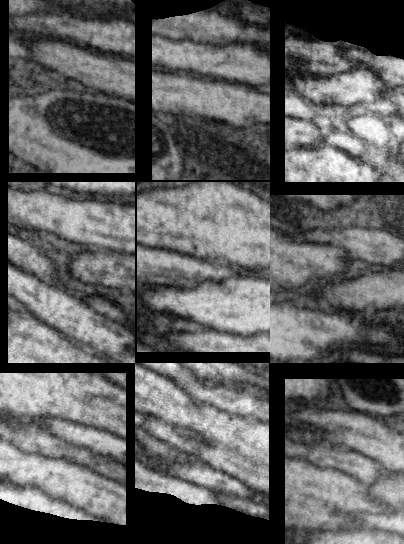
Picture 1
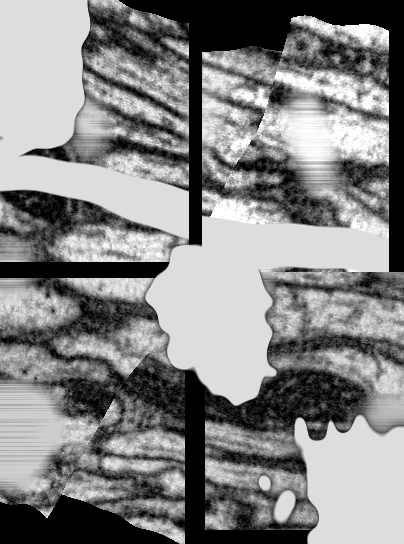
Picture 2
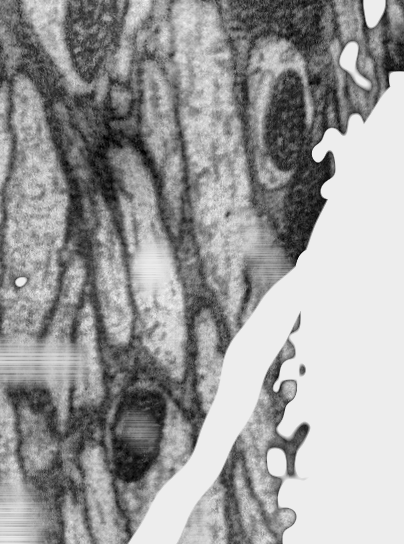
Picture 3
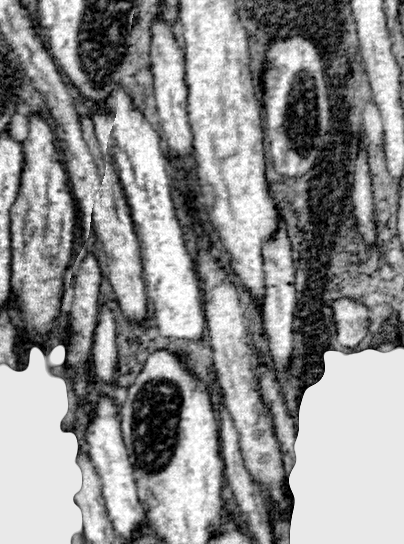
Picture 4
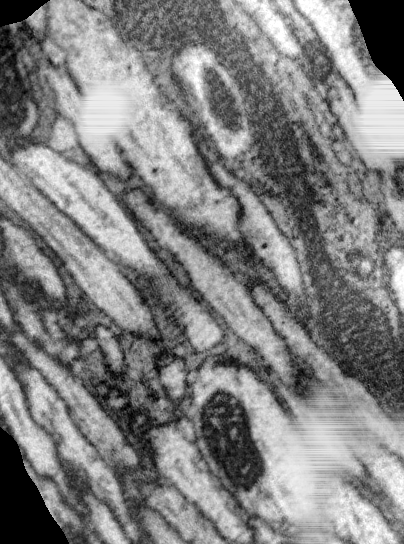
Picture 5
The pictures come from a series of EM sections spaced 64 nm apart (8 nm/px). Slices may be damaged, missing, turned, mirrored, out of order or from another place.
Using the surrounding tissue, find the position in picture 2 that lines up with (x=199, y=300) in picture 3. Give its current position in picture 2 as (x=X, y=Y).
(x=137, y=318)

